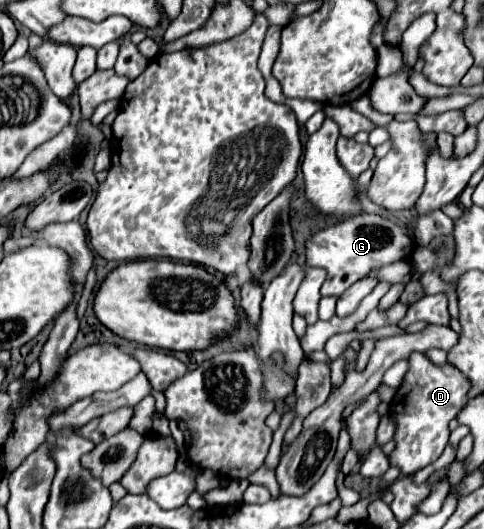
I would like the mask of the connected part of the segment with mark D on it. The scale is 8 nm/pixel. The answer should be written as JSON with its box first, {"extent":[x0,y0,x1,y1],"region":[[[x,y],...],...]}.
{"extent":[390,353,468,475],"region":[[[412,353],[404,385],[396,391],[396,397],[390,403],[390,411],[398,421],[394,435],[396,449],[390,453],[390,465],[402,467],[402,475],[414,475],[418,469],[438,459],[450,437],[448,423],[468,401],[468,387],[468,381],[456,367],[432,365],[422,353]]]}

